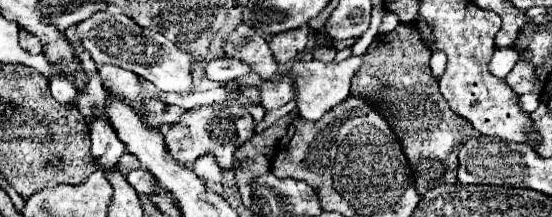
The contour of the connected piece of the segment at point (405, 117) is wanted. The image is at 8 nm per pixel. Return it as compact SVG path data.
M398 24L390 34L378 34L368 46L362 68L352 78L352 94L366 96L394 126L404 154L416 178L416 190L422 196L432 186L456 184L456 162L464 142L480 134L444 102L438 80L430 70L430 50L420 42L416 28Z

